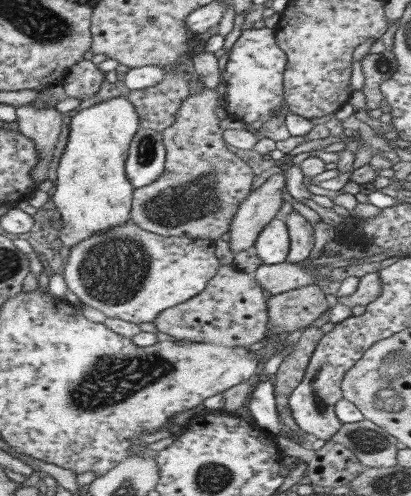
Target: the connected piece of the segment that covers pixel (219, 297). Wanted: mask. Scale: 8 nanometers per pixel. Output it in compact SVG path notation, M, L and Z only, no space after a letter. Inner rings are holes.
M219 264L214 277L198 295L165 309L153 321L158 332L192 343L216 343L222 346L257 347L265 343L268 332L268 306L264 288L254 273L238 270L234 264Z

